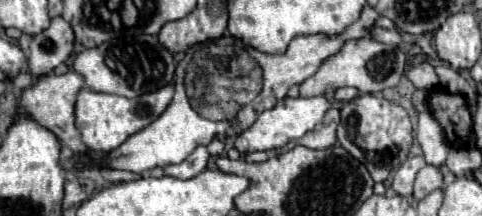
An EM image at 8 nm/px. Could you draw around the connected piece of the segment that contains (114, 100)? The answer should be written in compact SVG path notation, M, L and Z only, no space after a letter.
M165 86L157 92L149 92L149 94L133 98L133 100L129 100L125 96L101 94L101 92L93 92L91 88L83 88L77 96L77 108L75 108L77 128L81 130L85 144L93 152L109 154L115 148L119 148L129 136L137 134L139 130L149 126L153 120L157 120L169 106L171 98L173 98L173 86Z

